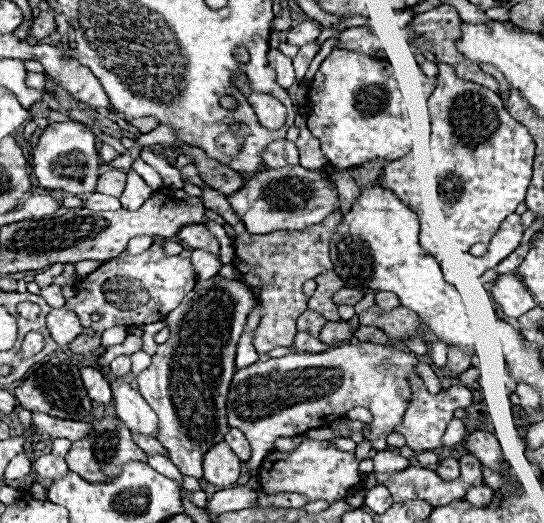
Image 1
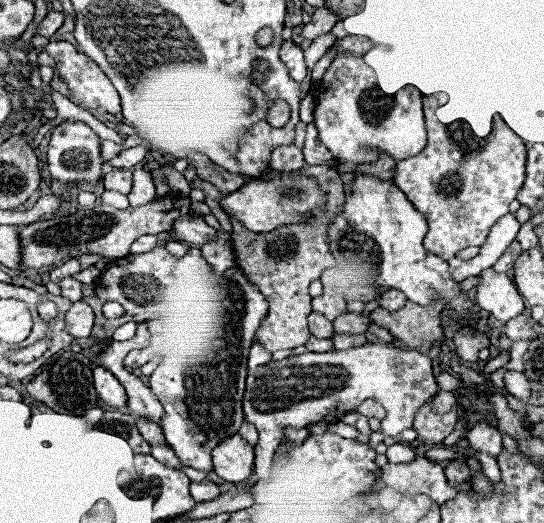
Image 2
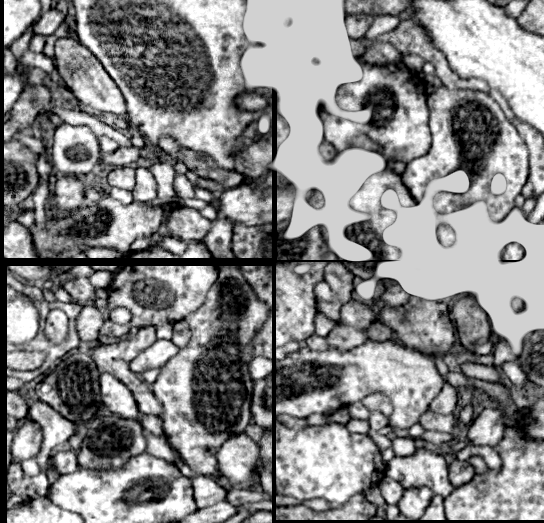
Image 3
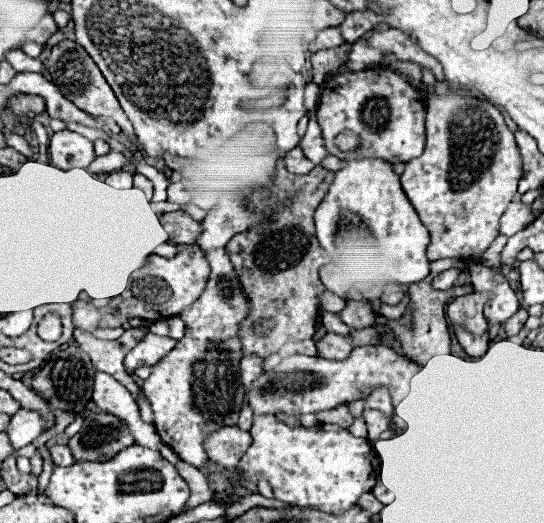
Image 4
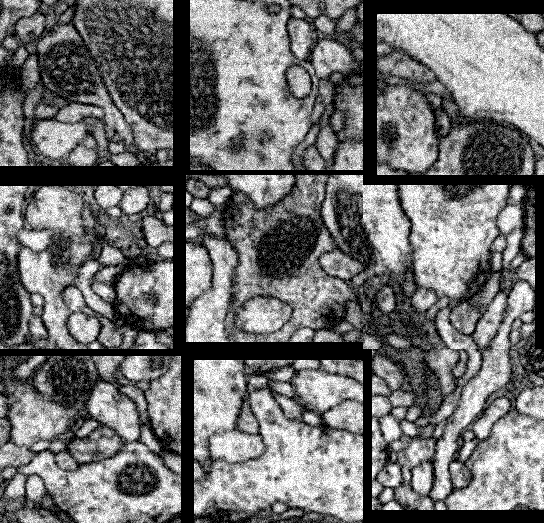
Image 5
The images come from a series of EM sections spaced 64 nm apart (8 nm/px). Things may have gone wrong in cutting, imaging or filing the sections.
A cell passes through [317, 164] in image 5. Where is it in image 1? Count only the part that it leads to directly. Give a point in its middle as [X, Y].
[281, 153]

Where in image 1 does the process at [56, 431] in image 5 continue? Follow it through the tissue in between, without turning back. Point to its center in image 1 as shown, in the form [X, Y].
[8, 450]

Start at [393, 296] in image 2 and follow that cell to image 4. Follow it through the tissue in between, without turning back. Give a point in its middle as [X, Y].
[393, 295]

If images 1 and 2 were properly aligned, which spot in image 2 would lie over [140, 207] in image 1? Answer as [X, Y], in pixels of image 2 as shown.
[146, 205]

